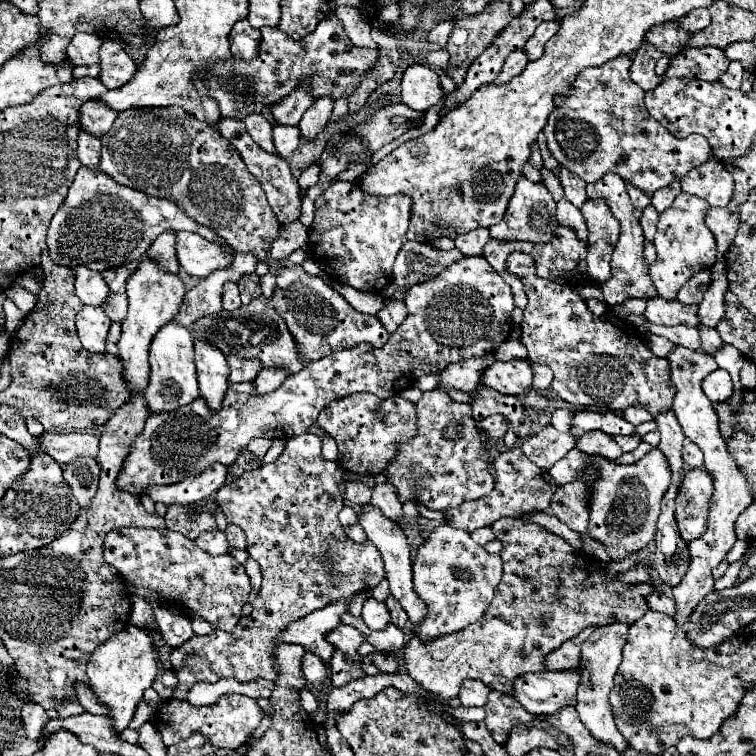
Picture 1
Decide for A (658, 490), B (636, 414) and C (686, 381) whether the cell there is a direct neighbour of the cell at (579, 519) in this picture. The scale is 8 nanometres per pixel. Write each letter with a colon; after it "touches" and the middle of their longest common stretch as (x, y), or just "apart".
A: touches (591, 493)
B: apart
C: apart

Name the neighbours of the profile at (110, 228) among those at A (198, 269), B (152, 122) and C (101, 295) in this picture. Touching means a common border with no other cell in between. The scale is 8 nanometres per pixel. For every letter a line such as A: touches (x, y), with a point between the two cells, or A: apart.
A: touches (202, 236)
B: touches (168, 200)
C: touches (88, 268)

